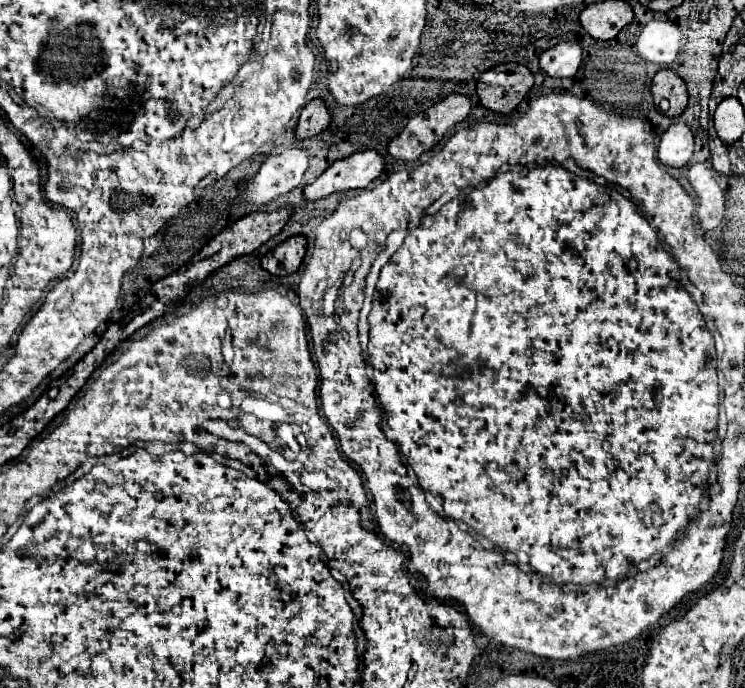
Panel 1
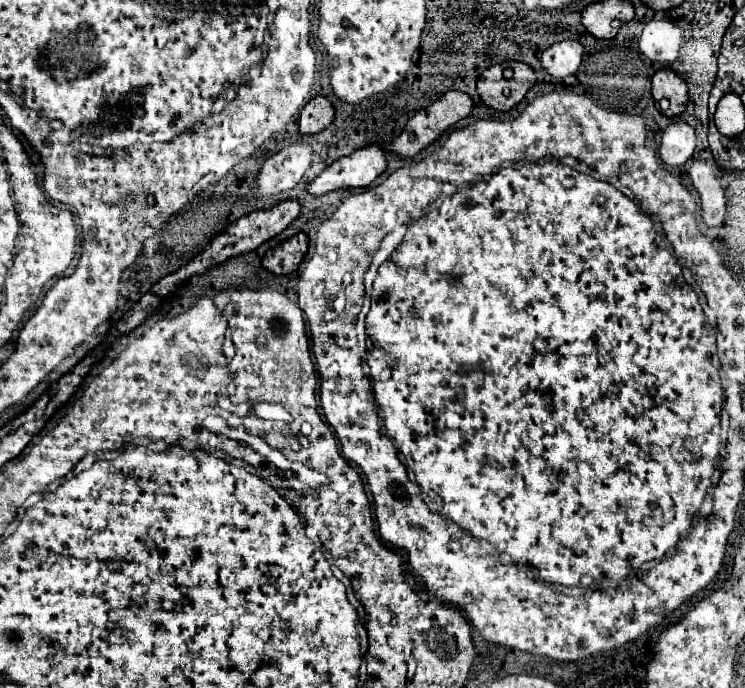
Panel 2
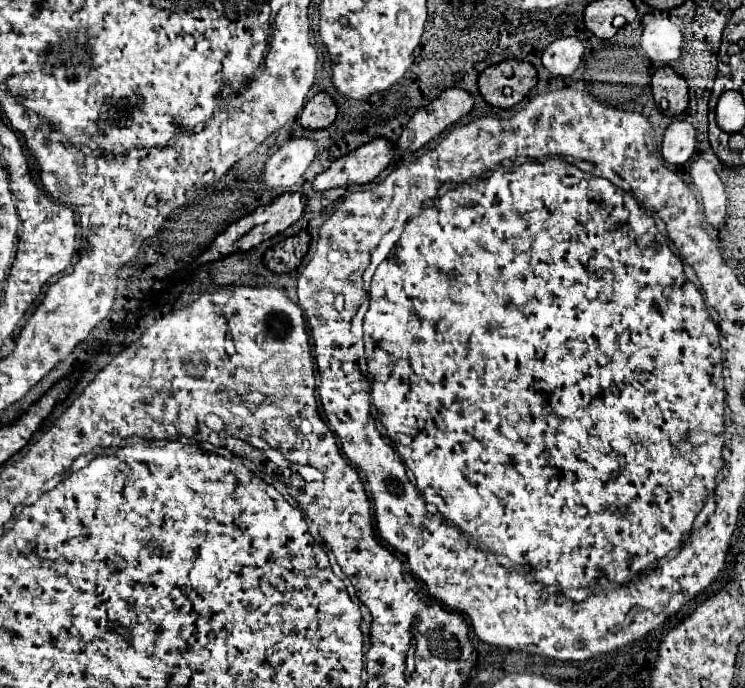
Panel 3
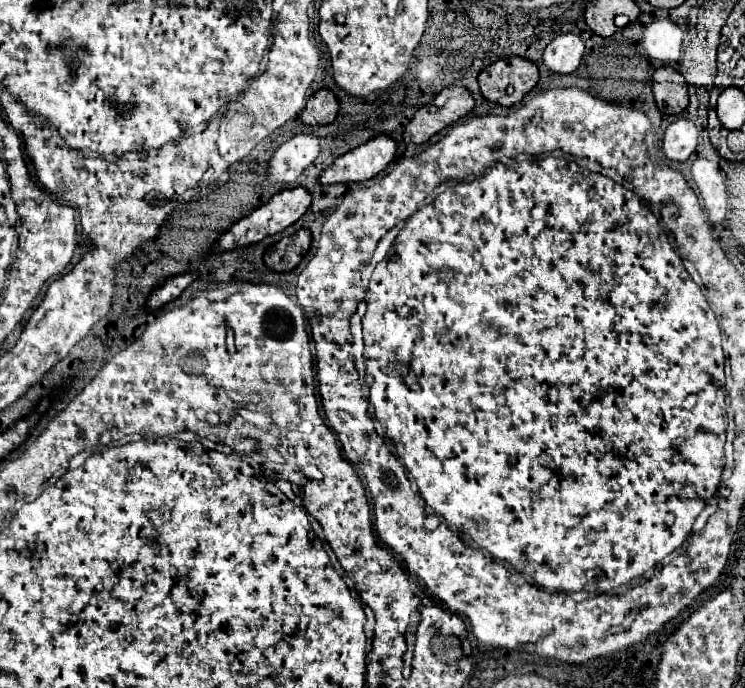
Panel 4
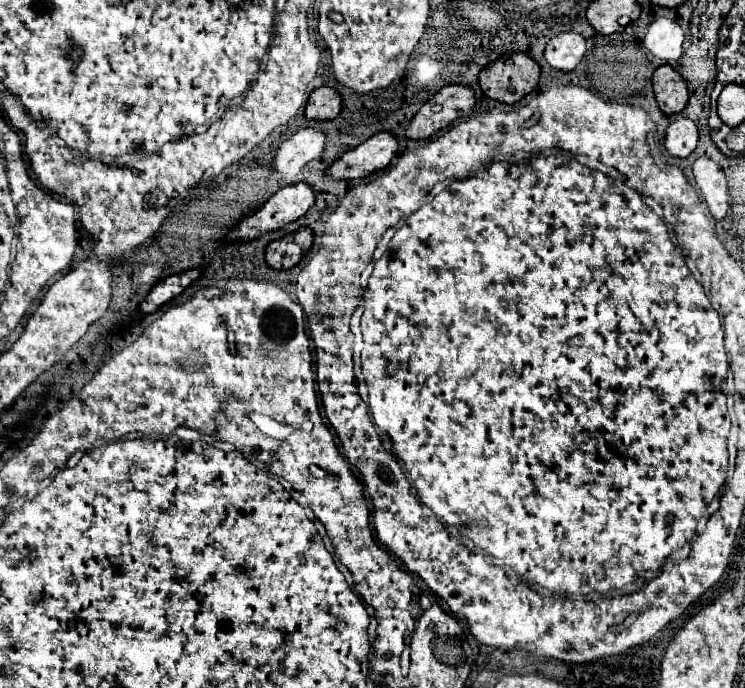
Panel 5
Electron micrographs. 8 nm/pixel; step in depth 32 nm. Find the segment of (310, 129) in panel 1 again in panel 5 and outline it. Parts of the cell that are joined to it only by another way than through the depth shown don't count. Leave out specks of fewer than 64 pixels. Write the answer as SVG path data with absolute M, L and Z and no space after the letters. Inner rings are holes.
M320 86L312 90L304 116L308 120L330 120L336 118L340 110L342 110L342 96L330 86Z

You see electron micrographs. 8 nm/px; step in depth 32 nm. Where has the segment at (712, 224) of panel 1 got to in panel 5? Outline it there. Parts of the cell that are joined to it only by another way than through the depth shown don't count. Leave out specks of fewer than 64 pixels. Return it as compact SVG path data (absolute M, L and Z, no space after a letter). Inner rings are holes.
M696 158L694 178L702 196L716 220L722 220L728 214L728 178L722 168L710 158Z

